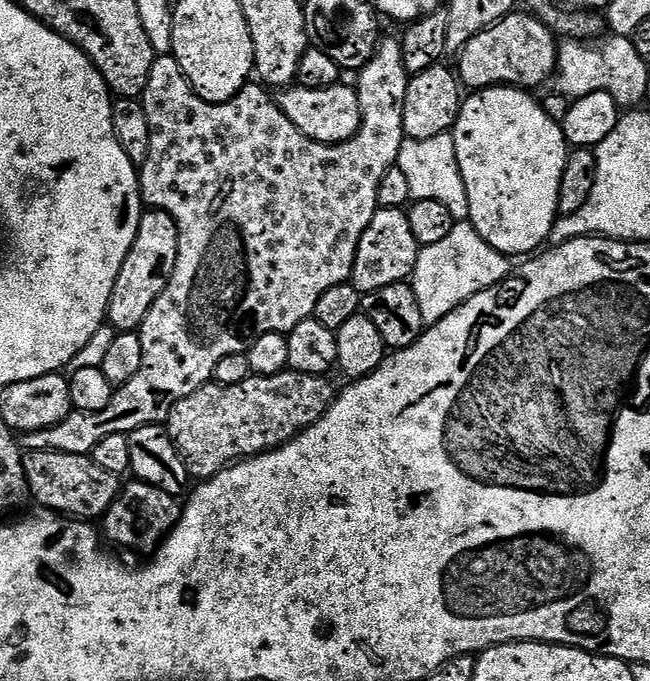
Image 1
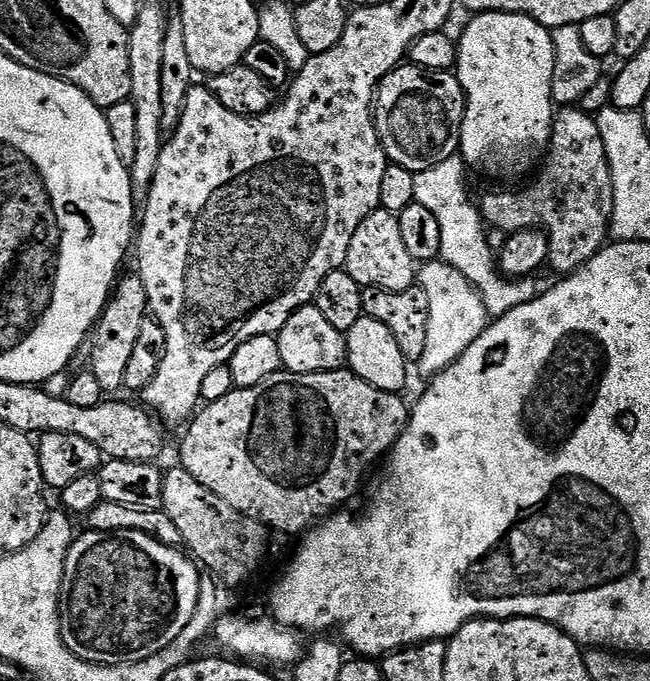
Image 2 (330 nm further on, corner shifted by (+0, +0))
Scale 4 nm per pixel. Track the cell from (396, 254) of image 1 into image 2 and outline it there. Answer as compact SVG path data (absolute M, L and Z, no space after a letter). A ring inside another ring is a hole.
M379 207L365 218L358 230L354 230L344 268L361 288L385 288L401 292L417 283L418 264L410 258L406 246L402 243L402 230L398 230L399 221L397 213L387 212Z

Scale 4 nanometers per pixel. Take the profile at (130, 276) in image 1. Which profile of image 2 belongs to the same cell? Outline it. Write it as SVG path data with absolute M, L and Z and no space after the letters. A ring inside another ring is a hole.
M139 275L126 276L115 285L114 291L109 295L108 303L104 305L104 310L96 321L94 333L90 338L92 349L90 371L94 374L94 378L98 378L106 394L112 394L124 388L126 365L130 362L130 354L134 354L134 342L138 342L142 322L149 315L146 286Z

